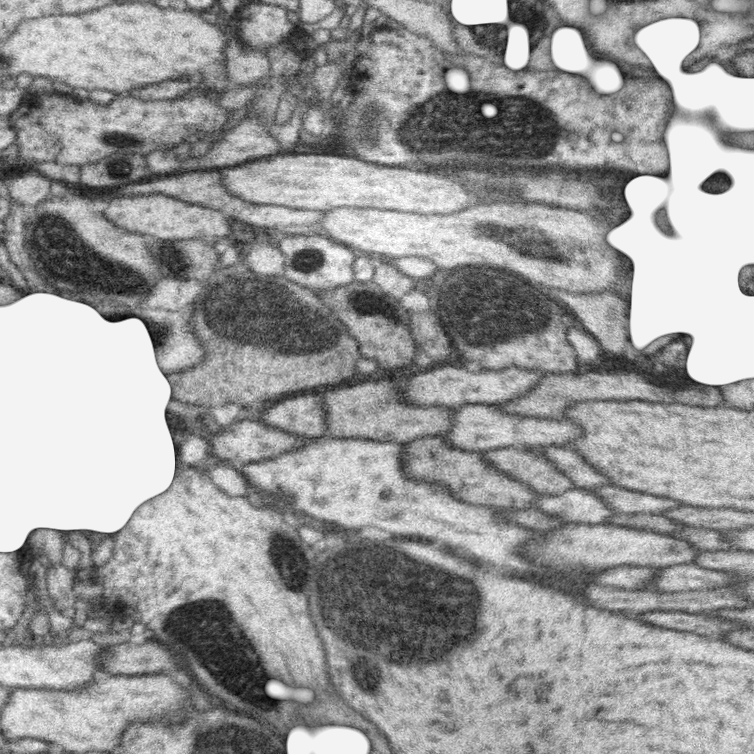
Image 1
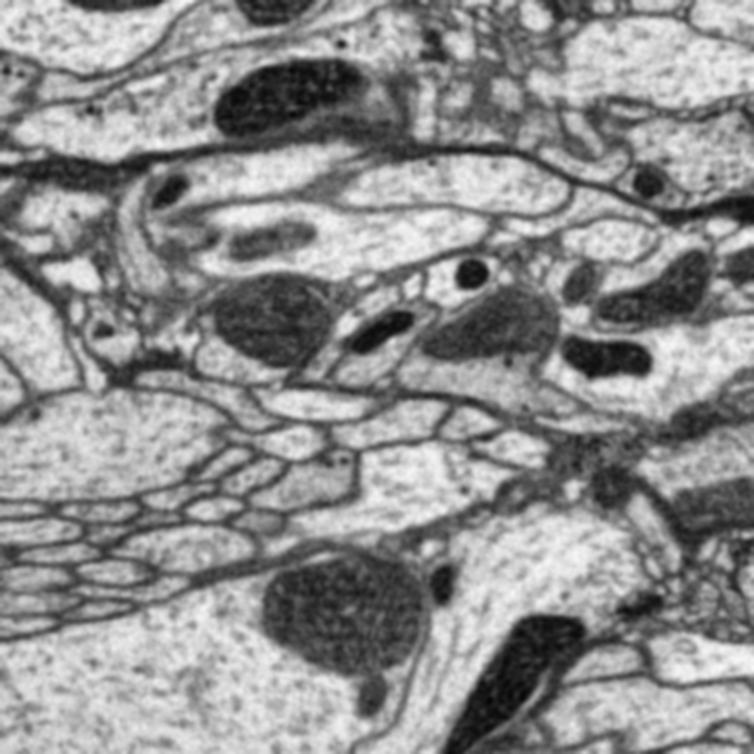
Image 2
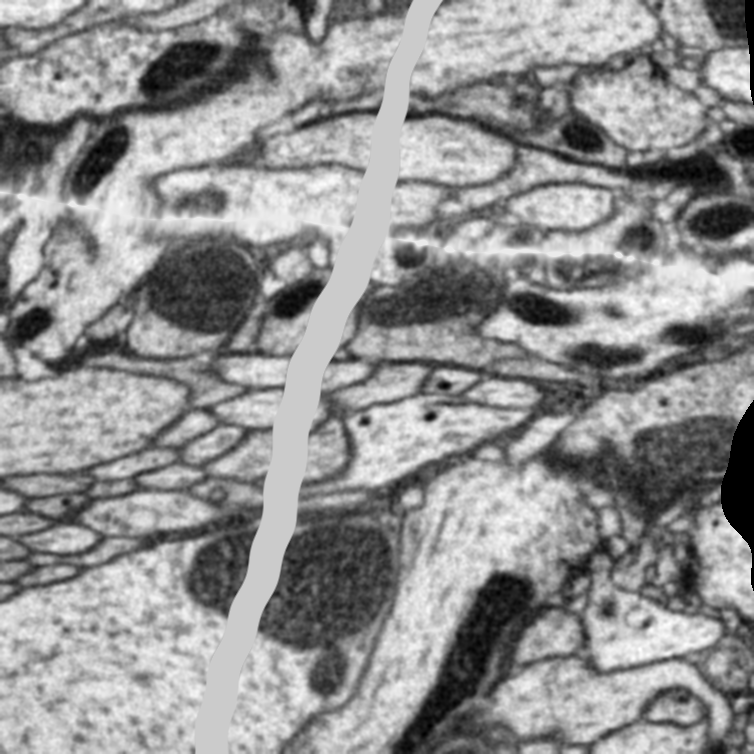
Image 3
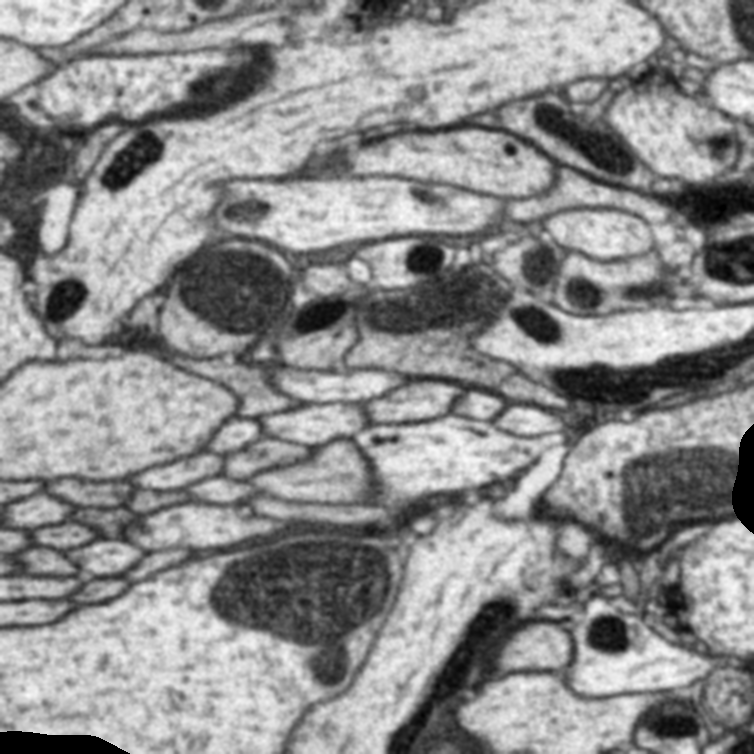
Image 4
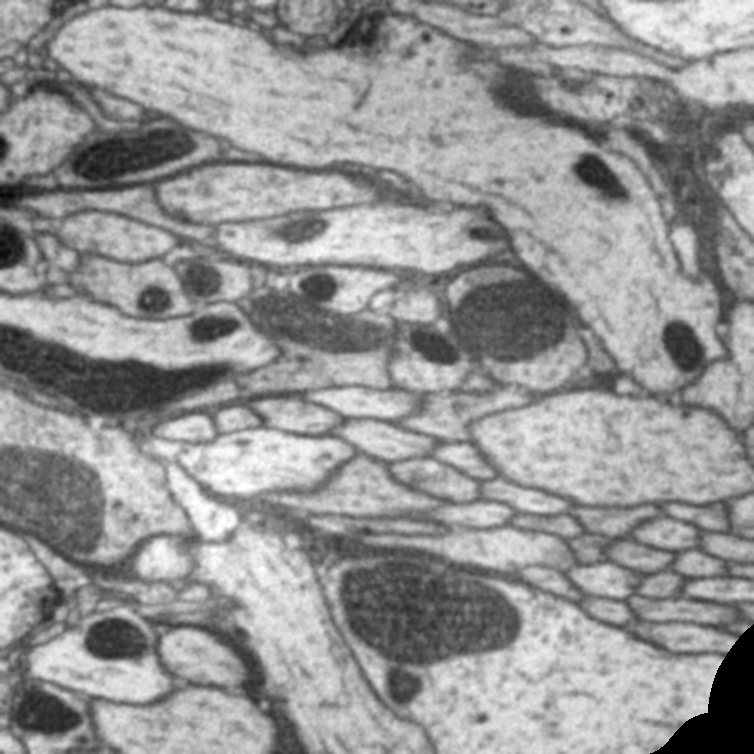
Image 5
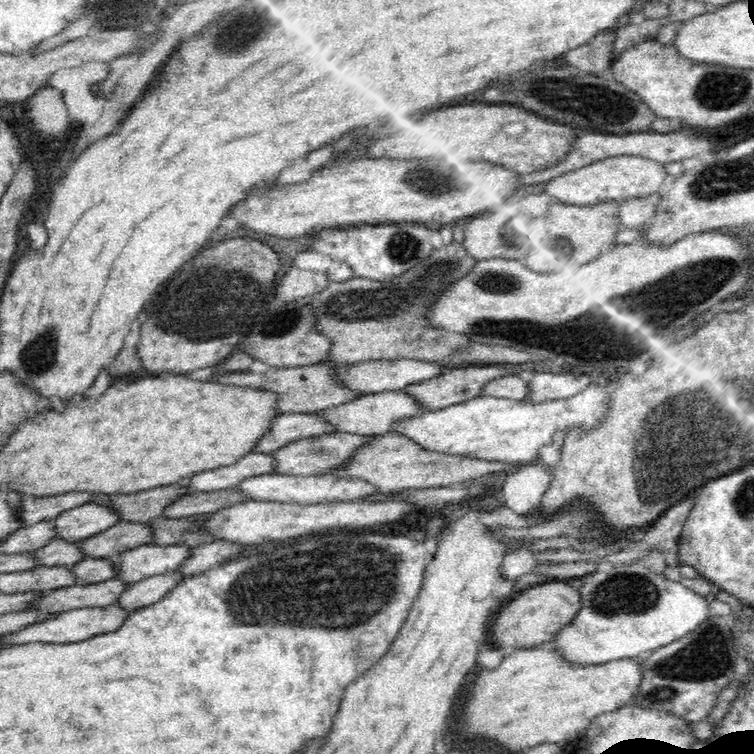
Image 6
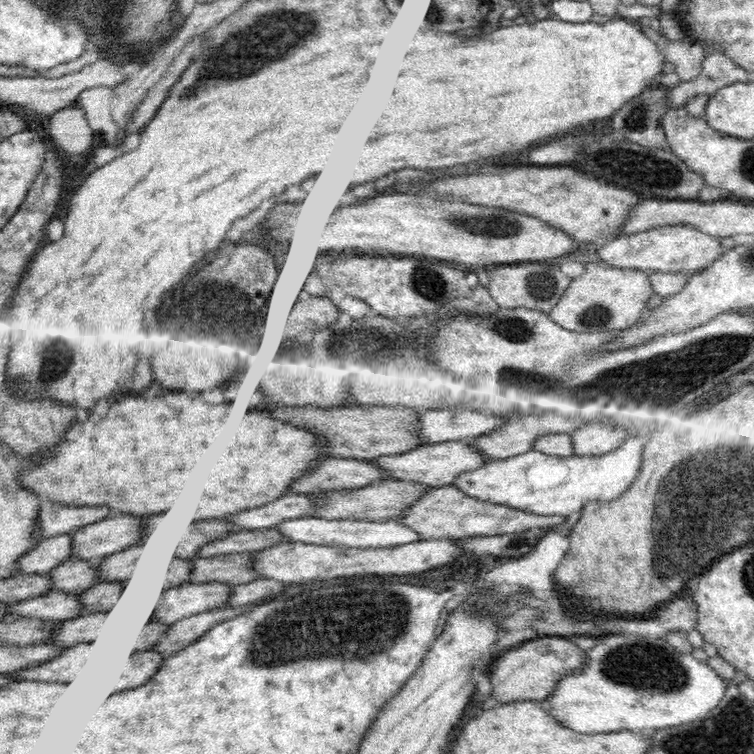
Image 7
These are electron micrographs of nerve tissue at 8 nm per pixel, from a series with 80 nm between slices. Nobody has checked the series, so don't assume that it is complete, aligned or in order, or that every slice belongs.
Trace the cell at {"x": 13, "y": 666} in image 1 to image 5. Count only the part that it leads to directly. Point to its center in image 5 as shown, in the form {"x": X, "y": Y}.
{"x": 108, "y": 655}

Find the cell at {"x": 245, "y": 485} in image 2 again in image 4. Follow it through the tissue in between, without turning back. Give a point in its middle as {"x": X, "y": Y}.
{"x": 267, "y": 453}

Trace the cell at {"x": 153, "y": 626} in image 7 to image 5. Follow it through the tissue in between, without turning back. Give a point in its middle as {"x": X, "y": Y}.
{"x": 693, "y": 611}

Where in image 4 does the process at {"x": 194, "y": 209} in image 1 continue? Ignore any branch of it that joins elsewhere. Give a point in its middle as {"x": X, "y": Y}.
{"x": 602, "y": 236}

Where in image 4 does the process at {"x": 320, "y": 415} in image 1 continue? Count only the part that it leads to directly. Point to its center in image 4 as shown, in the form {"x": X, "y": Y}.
{"x": 478, "y": 405}

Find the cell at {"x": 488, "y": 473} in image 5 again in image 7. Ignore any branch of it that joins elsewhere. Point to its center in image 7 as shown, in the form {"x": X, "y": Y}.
{"x": 337, "y": 474}

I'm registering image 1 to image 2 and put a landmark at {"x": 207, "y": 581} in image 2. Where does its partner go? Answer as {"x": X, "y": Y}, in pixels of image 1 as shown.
{"x": 553, "y": 591}

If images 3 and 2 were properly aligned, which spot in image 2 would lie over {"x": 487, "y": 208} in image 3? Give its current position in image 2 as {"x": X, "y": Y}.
{"x": 552, "y": 242}

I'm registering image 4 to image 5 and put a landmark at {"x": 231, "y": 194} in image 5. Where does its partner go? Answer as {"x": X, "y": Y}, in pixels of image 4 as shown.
{"x": 503, "y": 166}

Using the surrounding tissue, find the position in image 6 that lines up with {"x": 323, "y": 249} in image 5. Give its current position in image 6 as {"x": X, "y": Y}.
{"x": 400, "y": 204}

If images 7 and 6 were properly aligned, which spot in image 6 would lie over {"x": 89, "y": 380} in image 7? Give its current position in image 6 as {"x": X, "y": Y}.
{"x": 68, "y": 384}

